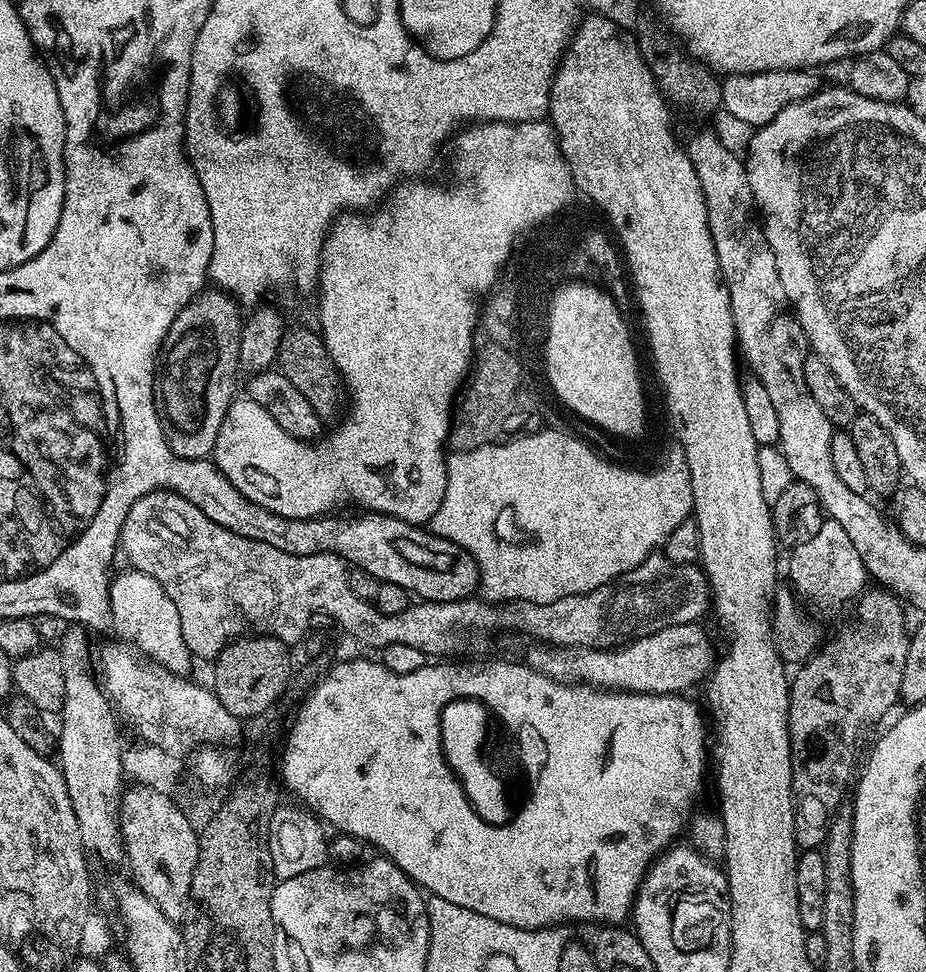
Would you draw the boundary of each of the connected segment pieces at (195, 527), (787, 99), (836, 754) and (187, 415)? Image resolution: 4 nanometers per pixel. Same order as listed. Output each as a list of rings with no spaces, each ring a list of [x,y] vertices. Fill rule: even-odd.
[[[161,490],[159,492],[151,492],[142,498],[138,498],[134,502],[134,506],[130,506],[130,514],[126,514],[126,522],[120,531],[119,547],[128,555],[128,560],[133,569],[137,572],[145,572],[150,574],[150,578],[154,578],[154,582],[158,582],[158,586],[162,586],[162,590],[166,590],[166,594],[170,594],[170,602],[174,602],[174,606],[178,606],[178,618],[182,618],[182,638],[186,642],[186,646],[191,650],[193,657],[199,658],[201,661],[215,661],[216,656],[222,649],[230,643],[231,640],[236,640],[240,636],[247,636],[252,633],[261,636],[273,636],[289,646],[299,645],[304,637],[310,631],[312,616],[319,612],[325,612],[327,616],[331,616],[337,625],[340,624],[357,640],[360,644],[365,644],[368,648],[379,650],[390,646],[394,642],[402,642],[406,646],[414,646],[418,650],[422,650],[425,657],[428,658],[448,658],[452,652],[452,647],[456,644],[456,632],[496,632],[499,628],[505,628],[508,632],[521,632],[524,636],[530,637],[533,641],[552,645],[556,648],[619,648],[621,645],[627,644],[631,640],[642,639],[643,636],[652,635],[656,631],[662,630],[664,627],[678,626],[684,623],[697,623],[701,618],[700,615],[710,608],[710,589],[708,587],[708,577],[704,574],[704,569],[696,564],[672,564],[662,554],[653,554],[648,556],[641,564],[634,566],[634,570],[630,570],[624,576],[619,576],[610,584],[603,584],[601,588],[595,588],[584,593],[583,596],[567,596],[566,598],[558,598],[549,604],[534,604],[525,600],[514,600],[511,602],[501,603],[499,606],[493,606],[491,603],[485,602],[483,599],[469,598],[466,600],[455,600],[454,602],[434,602],[426,600],[423,602],[413,603],[406,610],[402,610],[402,614],[382,614],[375,606],[375,603],[370,600],[358,598],[358,594],[354,594],[354,590],[350,590],[350,582],[348,574],[350,571],[349,565],[345,564],[340,556],[336,556],[333,552],[323,552],[322,554],[306,554],[299,556],[298,554],[286,554],[286,550],[274,550],[274,546],[266,546],[266,542],[254,542],[250,538],[242,538],[238,534],[234,534],[230,530],[226,530],[222,526],[218,526],[218,522],[210,522],[210,518],[206,518],[206,514],[202,514],[202,510],[198,510],[198,506],[194,506],[190,502],[186,502],[186,498],[182,498],[176,492]]]
[[[791,68],[729,75],[722,84],[723,111],[734,114],[736,118],[742,118],[742,122],[750,122],[754,126],[768,124],[779,112],[786,110],[786,106],[810,98],[825,87],[826,80],[823,80],[820,74],[815,68]]]
[[[883,586],[869,587],[867,591],[865,591],[863,595],[859,597],[858,603],[860,603],[860,605],[858,605],[856,608],[856,612],[858,614],[858,624],[844,629],[834,640],[830,641],[828,645],[825,643],[823,647],[821,647],[819,651],[815,653],[815,655],[809,659],[804,660],[803,663],[797,667],[800,669],[797,670],[796,676],[794,672],[794,675],[791,677],[790,687],[788,689],[788,737],[790,738],[790,750],[792,751],[792,809],[794,810],[794,834],[796,835],[797,845],[799,845],[799,847],[804,850],[816,850],[819,849],[821,845],[823,845],[825,838],[828,837],[828,831],[832,825],[832,819],[835,818],[837,810],[839,810],[839,808],[841,808],[841,806],[845,803],[844,795],[846,795],[847,792],[849,795],[850,785],[854,780],[854,772],[852,776],[852,767],[855,766],[856,755],[858,755],[860,752],[860,735],[862,735],[863,732],[867,730],[868,724],[878,723],[879,720],[883,718],[884,712],[890,711],[891,708],[894,707],[895,704],[898,704],[898,701],[900,700],[900,687],[902,686],[902,666],[906,666],[906,650],[908,649],[908,642],[910,639],[909,629],[904,629],[904,611],[906,611],[905,605],[902,603],[900,597],[897,596],[895,592]]]
[[[205,290],[200,295],[193,298],[183,310],[174,318],[174,322],[170,326],[170,330],[166,334],[166,338],[160,347],[158,357],[158,367],[156,370],[156,381],[152,383],[152,389],[156,392],[156,413],[160,415],[160,425],[162,426],[162,434],[166,434],[166,442],[170,446],[170,450],[174,454],[178,454],[178,458],[183,460],[202,460],[213,455],[216,439],[218,438],[218,430],[222,430],[222,422],[228,413],[228,407],[232,405],[236,388],[235,376],[238,375],[239,364],[239,342],[242,327],[242,311],[241,305],[237,303],[233,297],[229,296],[223,290]]]

